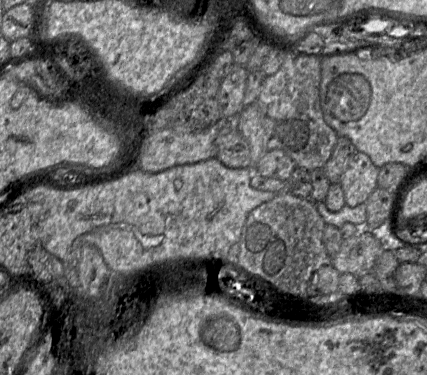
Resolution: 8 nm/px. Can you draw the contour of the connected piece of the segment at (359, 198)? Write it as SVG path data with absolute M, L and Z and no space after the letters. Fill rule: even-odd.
M354 152L342 174L340 185L342 187L345 204L356 207L365 203L370 194L378 187L379 168L362 152Z

